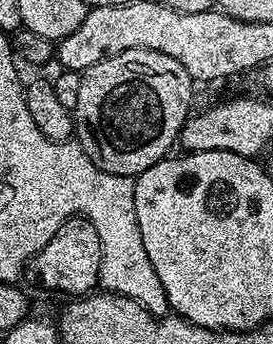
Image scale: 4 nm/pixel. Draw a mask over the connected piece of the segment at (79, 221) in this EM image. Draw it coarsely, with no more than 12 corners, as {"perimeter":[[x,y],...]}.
{"perimeter":[[63,218],[24,277],[68,297],[99,284],[100,237]]}

